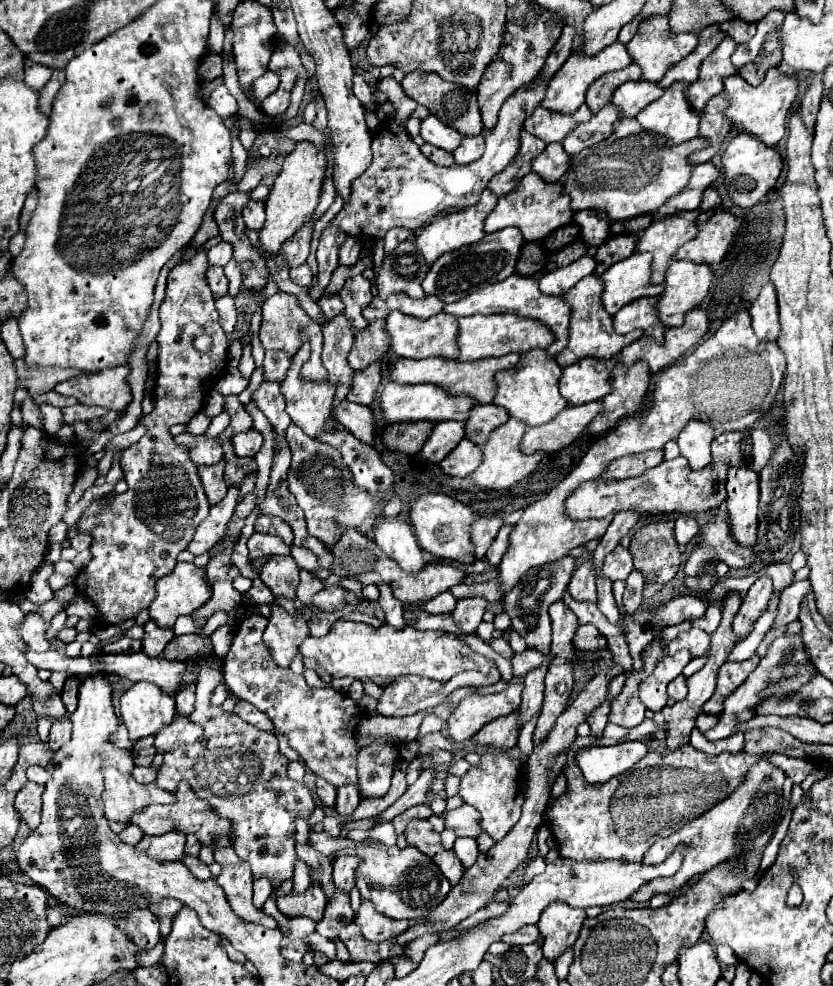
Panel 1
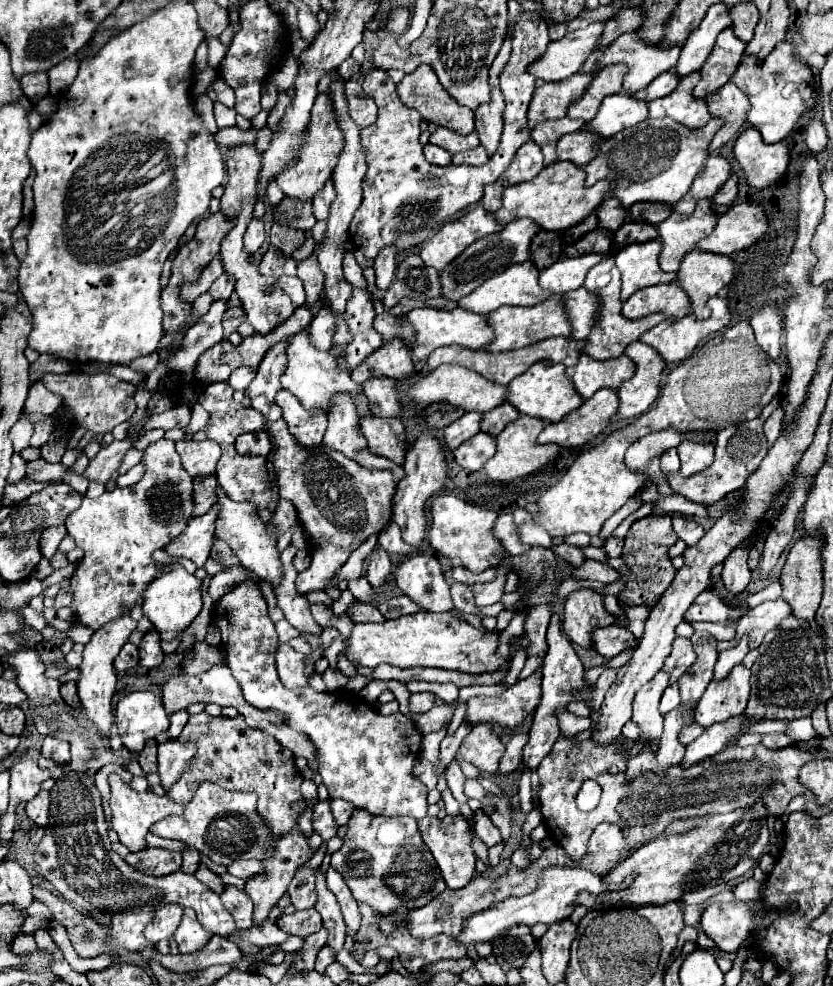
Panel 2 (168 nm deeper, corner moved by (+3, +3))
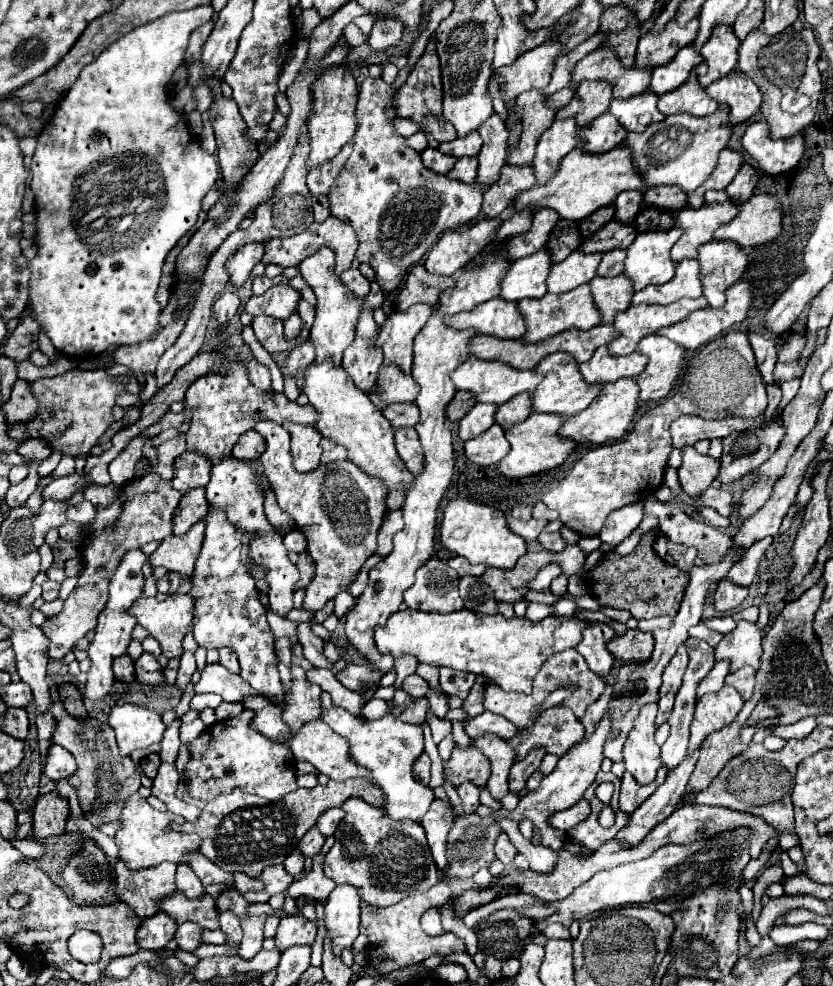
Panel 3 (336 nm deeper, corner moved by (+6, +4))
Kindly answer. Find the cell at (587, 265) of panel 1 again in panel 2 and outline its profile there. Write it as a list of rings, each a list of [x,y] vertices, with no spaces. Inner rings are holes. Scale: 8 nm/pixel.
[[[597,253],[559,259],[551,267],[541,271],[539,285],[549,293],[567,293],[567,291],[579,289],[585,281],[587,271],[595,267],[601,259],[603,255],[597,255]]]

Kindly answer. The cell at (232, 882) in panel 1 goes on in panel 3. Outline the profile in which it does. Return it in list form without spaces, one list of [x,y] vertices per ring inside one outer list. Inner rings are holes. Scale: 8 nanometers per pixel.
[[[222,912],[220,914],[220,930],[228,936],[228,946],[232,950],[236,950],[242,940],[242,928],[240,928],[238,916],[234,916],[232,912]]]

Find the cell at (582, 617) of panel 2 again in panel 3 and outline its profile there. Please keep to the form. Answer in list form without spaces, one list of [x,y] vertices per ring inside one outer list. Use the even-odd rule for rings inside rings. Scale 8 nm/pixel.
[[[596,622],[596,624],[590,624],[584,630],[584,638],[576,648],[584,656],[586,664],[590,666],[590,670],[596,672],[598,676],[608,676],[616,666],[614,656],[606,648],[606,644],[614,636],[616,636],[616,632],[608,624]]]

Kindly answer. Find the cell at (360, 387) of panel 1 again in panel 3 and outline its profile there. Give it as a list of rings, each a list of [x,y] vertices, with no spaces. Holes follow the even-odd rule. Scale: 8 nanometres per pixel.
[[[390,404],[384,410],[386,420],[394,426],[394,428],[408,428],[408,426],[416,426],[420,412],[416,404]]]

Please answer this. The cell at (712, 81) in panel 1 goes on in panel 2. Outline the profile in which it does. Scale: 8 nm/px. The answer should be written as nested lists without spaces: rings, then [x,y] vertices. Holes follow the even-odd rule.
[[[727,27],[719,33],[715,47],[711,51],[711,55],[707,57],[705,65],[701,67],[701,81],[695,87],[695,97],[705,99],[707,95],[719,91],[735,73],[735,69],[739,67],[739,61],[743,57],[743,49],[745,43],[741,43],[733,29]]]

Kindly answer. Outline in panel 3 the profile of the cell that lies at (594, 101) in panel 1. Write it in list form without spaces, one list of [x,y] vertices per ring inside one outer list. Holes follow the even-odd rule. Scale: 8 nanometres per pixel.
[[[586,82],[578,88],[572,102],[556,112],[556,118],[574,118],[580,128],[592,124],[594,118],[604,114],[612,102],[610,84],[606,82]]]

